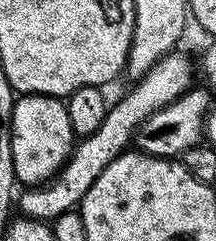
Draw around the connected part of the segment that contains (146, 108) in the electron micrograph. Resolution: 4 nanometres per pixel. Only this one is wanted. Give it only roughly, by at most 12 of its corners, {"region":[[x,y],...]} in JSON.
{"region":[[163,55],[80,139],[61,172],[26,189],[24,217],[77,210],[139,124],[194,85],[195,62]]}

